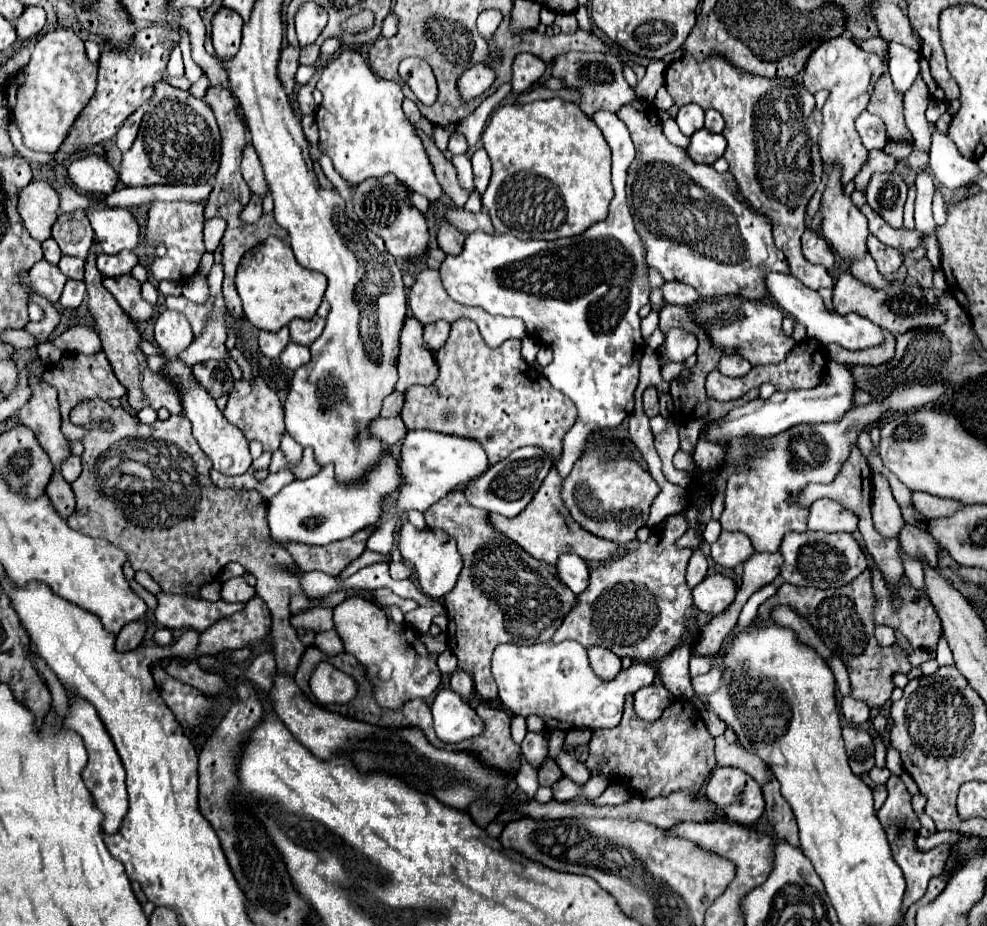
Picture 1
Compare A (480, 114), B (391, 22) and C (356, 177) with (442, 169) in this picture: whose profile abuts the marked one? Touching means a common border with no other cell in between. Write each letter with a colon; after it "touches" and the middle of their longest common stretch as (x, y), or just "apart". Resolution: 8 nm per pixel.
A: apart
B: apart
C: touches (429, 160)

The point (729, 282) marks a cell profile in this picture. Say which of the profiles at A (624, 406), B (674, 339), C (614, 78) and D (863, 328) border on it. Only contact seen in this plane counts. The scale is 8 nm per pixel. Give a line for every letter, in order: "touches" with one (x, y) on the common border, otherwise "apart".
A: touches (626, 192)
B: apart
C: touches (624, 105)
D: touches (766, 284)

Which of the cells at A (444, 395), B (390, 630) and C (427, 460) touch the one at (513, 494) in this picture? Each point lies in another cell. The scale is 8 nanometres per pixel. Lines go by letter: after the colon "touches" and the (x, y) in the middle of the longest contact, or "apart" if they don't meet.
A: touches (522, 447)
B: apart
C: touches (476, 477)

